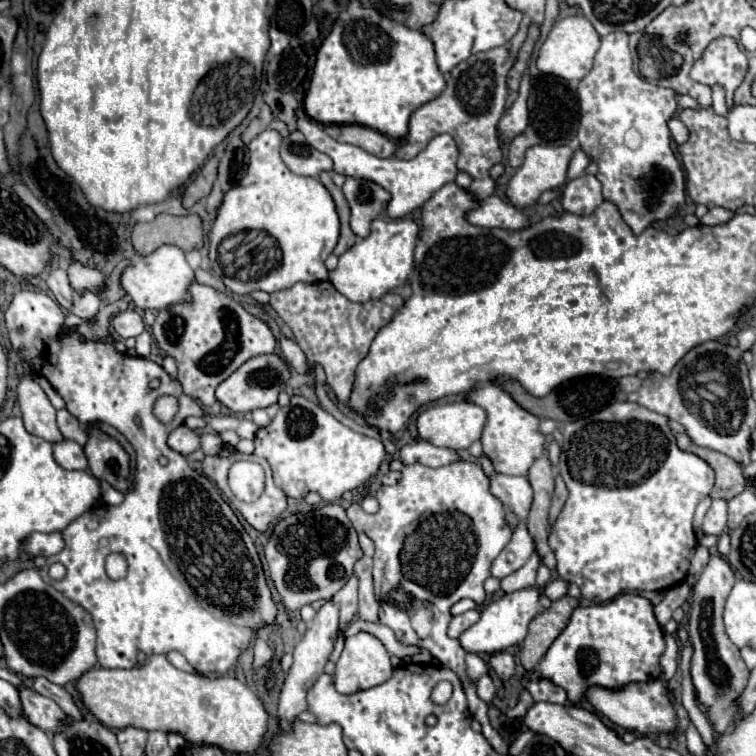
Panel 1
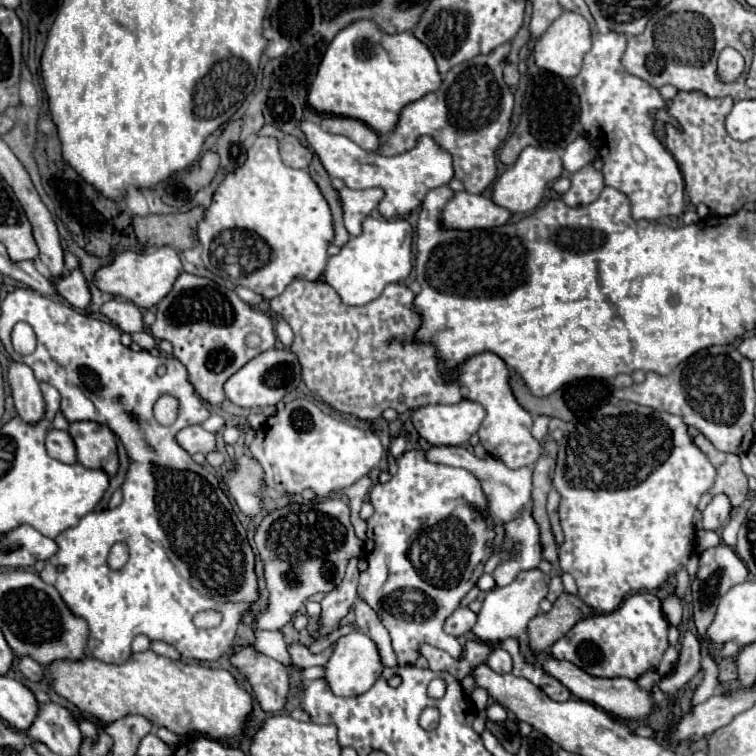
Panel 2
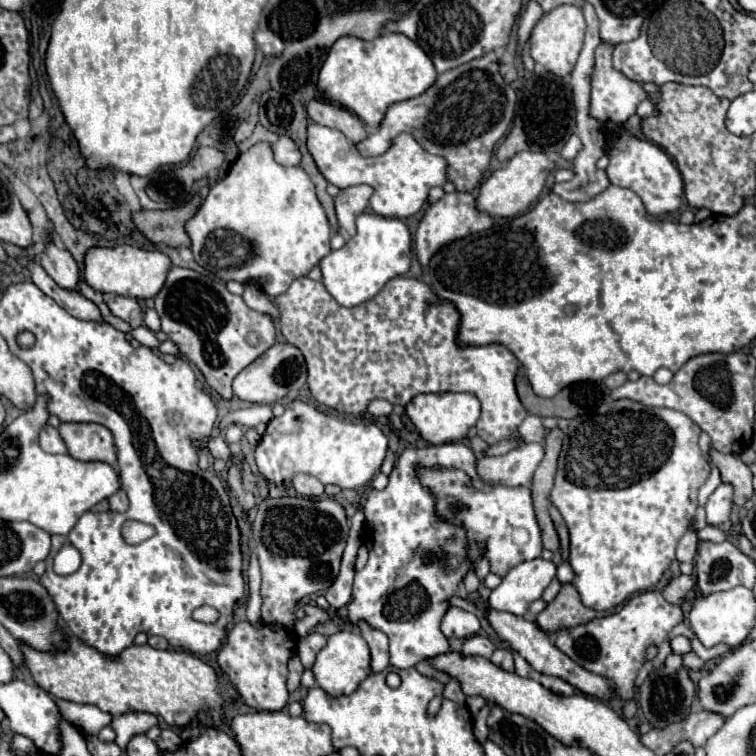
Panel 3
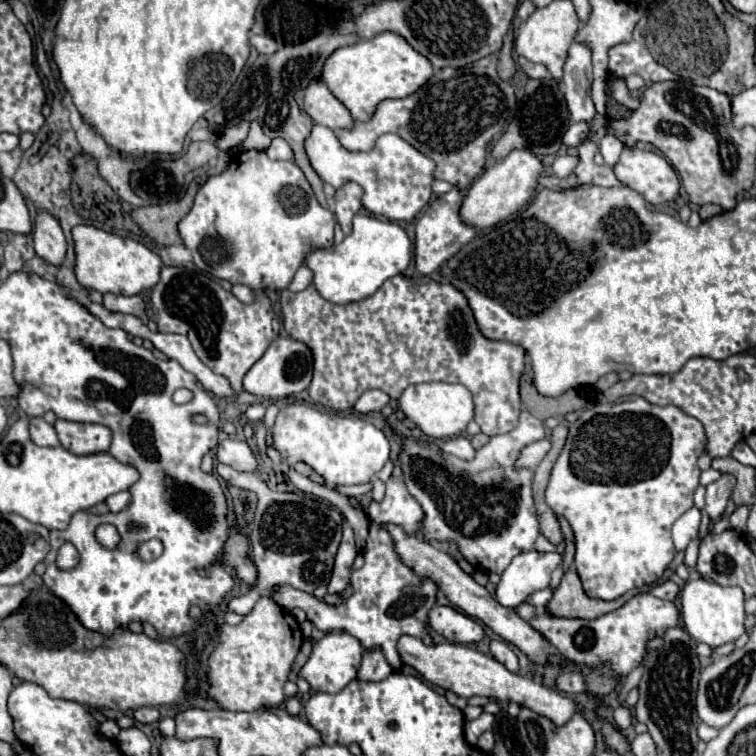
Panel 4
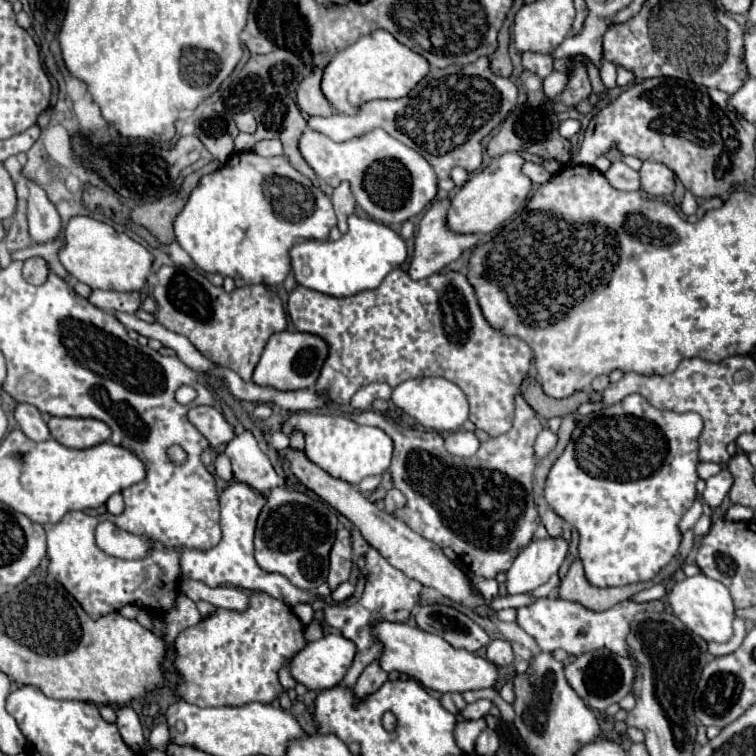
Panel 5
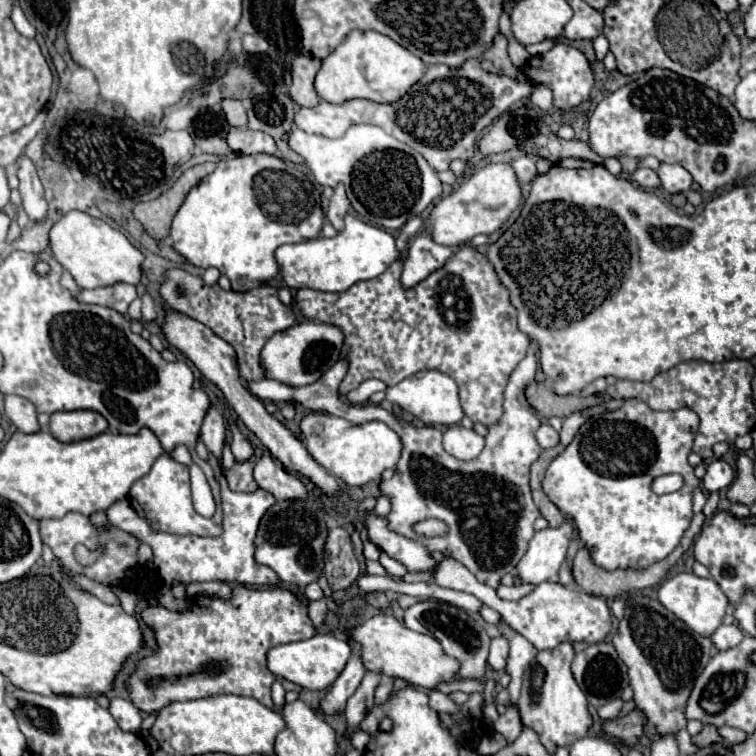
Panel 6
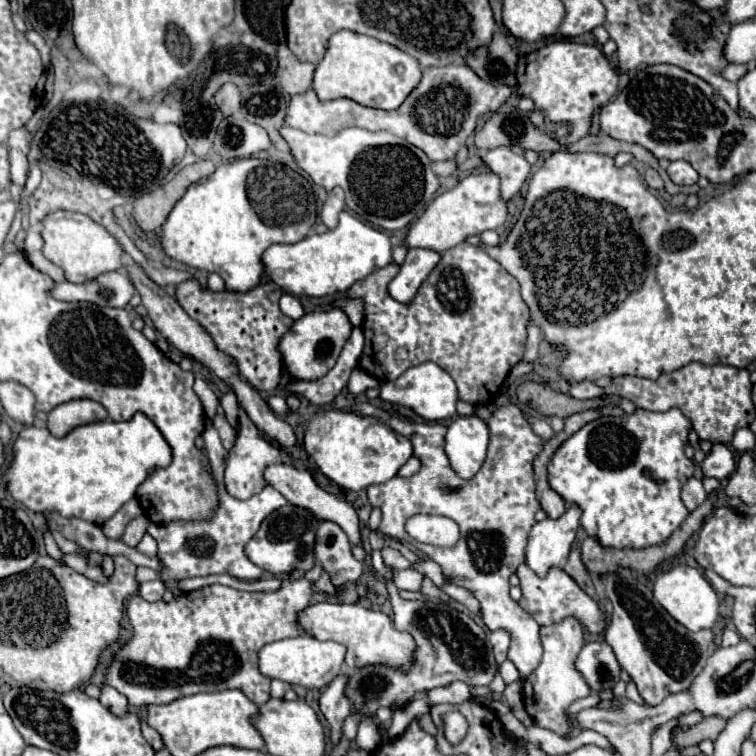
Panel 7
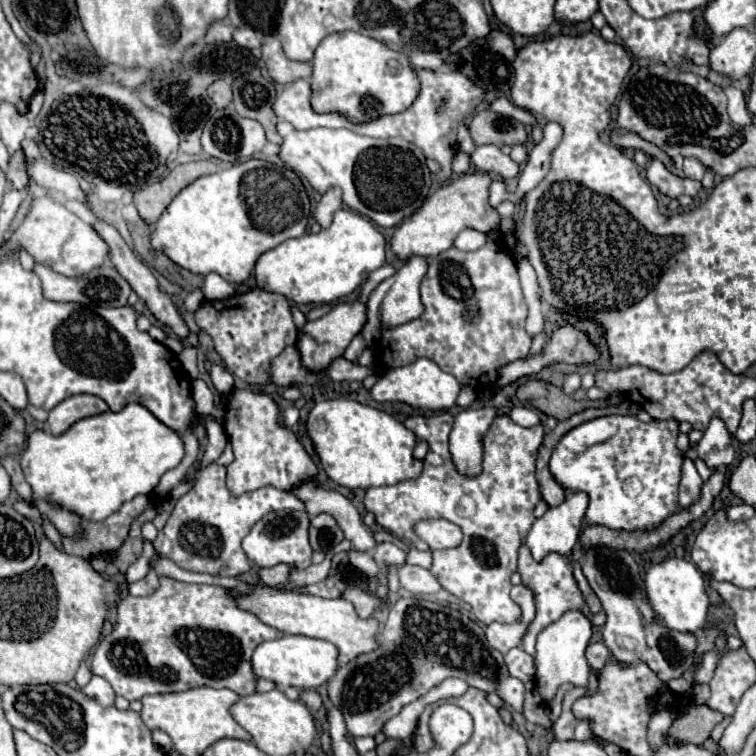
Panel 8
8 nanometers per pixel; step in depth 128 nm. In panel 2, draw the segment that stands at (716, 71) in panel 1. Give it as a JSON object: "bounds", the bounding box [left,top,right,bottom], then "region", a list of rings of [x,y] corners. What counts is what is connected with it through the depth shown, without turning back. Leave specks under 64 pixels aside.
{"bounds":[718,48,744,82],"region":[[[734,48],[722,50],[722,54],[718,58],[718,72],[720,72],[724,82],[736,80],[744,72],[744,58],[742,58],[742,54],[736,52]]]}

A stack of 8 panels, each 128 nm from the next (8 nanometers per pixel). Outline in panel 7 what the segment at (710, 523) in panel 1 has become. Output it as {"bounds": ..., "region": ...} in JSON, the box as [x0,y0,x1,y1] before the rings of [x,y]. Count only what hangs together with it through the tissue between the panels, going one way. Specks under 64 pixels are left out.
{"bounds":[700,442,734,480],"region":[[[716,442],[716,444],[712,444],[710,454],[706,454],[700,468],[702,468],[704,476],[714,476],[718,480],[724,480],[734,472],[732,452],[726,448],[726,444]]]}

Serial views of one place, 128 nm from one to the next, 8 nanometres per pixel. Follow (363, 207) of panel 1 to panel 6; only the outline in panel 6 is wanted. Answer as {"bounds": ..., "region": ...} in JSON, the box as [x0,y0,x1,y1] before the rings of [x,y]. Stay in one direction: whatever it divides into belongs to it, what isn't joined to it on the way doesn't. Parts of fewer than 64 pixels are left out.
{"bounds":[326,184,350,230],"region":[[[338,184],[338,186],[334,188],[332,198],[330,198],[326,218],[330,220],[330,224],[332,224],[336,230],[342,230],[342,228],[344,228],[344,216],[346,216],[348,210],[350,210],[350,202],[348,202],[348,198],[346,198],[344,186]]]}

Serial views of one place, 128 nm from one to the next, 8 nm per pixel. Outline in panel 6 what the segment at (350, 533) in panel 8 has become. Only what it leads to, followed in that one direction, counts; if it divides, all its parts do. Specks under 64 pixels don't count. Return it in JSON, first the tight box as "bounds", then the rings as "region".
{"bounds":[254,456,308,500],"region":[[[264,456],[254,466],[254,480],[260,488],[274,494],[276,500],[304,500],[308,498],[308,490],[304,482],[288,474],[284,466],[280,466],[272,456]]]}

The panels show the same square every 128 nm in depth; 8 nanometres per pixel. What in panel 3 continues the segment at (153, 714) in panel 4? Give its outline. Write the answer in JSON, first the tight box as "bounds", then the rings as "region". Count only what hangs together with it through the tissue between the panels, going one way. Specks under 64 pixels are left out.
{"bounds":[110,712,158,750],"region":[[[128,712],[128,714],[122,714],[122,716],[114,718],[110,726],[116,732],[116,744],[124,750],[128,740],[134,734],[142,734],[142,732],[146,732],[148,728],[152,728],[156,724],[158,724],[158,718],[148,714],[148,712]]]}

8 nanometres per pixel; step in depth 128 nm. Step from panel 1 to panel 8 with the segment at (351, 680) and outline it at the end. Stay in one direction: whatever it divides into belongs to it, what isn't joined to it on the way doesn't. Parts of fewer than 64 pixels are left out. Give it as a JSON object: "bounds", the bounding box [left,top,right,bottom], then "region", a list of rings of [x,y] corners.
{"bounds":[252,634,338,690],"region":[[[284,634],[282,638],[262,642],[254,654],[252,654],[252,670],[258,678],[272,680],[276,686],[294,686],[302,690],[318,688],[324,682],[328,682],[338,664],[336,664],[338,650],[334,644],[328,644],[326,640],[312,640],[308,636],[290,636]]]}

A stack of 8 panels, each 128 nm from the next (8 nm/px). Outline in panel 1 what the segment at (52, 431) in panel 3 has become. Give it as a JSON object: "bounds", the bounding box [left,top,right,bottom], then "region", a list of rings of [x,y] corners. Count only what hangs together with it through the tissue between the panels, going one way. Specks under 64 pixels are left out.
{"bounds":[52,440,88,470],"region":[[[60,440],[60,444],[52,444],[56,462],[66,470],[88,470],[88,460],[84,456],[84,450],[74,440]]]}

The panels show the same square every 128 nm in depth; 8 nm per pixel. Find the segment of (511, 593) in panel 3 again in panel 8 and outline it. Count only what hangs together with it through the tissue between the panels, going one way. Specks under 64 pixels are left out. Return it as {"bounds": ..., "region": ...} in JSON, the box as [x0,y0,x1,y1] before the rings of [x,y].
{"bounds":[526,492,588,560],"region":[[[566,492],[566,500],[560,506],[552,506],[540,516],[528,536],[526,544],[534,556],[534,560],[542,560],[548,552],[568,554],[582,530],[582,520],[588,506],[586,492]]]}

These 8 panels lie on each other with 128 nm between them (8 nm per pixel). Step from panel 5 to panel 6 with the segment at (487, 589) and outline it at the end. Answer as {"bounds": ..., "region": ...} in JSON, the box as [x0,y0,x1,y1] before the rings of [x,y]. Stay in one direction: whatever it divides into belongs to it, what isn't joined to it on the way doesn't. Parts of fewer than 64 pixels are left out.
{"bounds":[496,584,532,601],"region":[[[516,584],[510,586],[510,588],[508,588],[508,586],[500,586],[496,592],[499,598],[513,601],[524,597],[526,594],[530,593],[530,590],[532,590],[530,584]]]}

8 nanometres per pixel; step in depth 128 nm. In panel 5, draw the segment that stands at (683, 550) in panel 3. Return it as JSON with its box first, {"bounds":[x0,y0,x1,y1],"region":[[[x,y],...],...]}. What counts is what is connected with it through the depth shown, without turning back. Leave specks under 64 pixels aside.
{"bounds":[680,498,702,532],"region":[[[698,498],[698,500],[692,504],[692,508],[684,514],[684,518],[682,518],[682,522],[680,522],[680,530],[686,532],[688,528],[692,528],[692,526],[696,524],[696,520],[700,518],[700,514],[702,514],[702,500]]]}

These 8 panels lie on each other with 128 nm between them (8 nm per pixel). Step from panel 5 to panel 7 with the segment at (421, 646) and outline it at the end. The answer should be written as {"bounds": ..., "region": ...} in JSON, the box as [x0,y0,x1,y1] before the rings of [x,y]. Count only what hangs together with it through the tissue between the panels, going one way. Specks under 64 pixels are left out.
{"bounds":[298,602,414,670],"region":[[[316,602],[308,604],[298,612],[298,624],[302,630],[316,640],[334,640],[346,646],[346,664],[350,668],[362,668],[366,664],[386,664],[394,668],[408,670],[412,664],[414,640],[408,632],[398,632],[392,620],[374,610],[366,610],[358,604],[330,604]]]}

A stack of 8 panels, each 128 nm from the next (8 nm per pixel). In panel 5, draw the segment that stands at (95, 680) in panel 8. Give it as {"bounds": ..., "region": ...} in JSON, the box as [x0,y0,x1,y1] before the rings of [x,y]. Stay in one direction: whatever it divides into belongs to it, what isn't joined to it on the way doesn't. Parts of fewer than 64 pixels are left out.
{"bounds":[116,706,146,754],"region":[[[120,706],[116,710],[116,726],[120,728],[122,738],[134,752],[140,752],[140,754],[146,752],[146,738],[144,738],[142,722],[132,706]]]}

